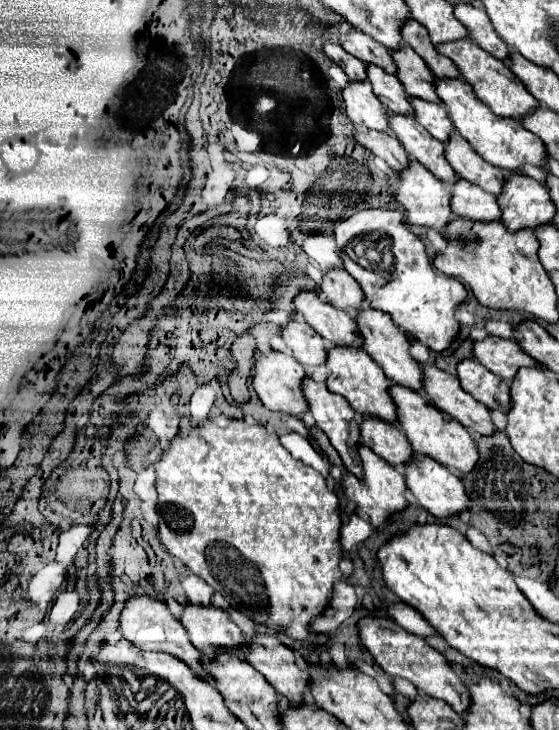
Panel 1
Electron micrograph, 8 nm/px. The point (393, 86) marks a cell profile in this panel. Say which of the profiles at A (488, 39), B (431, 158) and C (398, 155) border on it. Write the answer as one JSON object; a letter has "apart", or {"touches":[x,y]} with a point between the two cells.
{"A":"apart","B":{"touches":[401,113]},"C":"apart"}

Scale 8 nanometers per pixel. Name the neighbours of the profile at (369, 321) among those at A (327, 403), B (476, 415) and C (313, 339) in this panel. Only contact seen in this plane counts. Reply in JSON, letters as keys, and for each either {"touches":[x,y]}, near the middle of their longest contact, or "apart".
{"A":"apart","B":{"touches":[421,376]},"C":"apart"}

